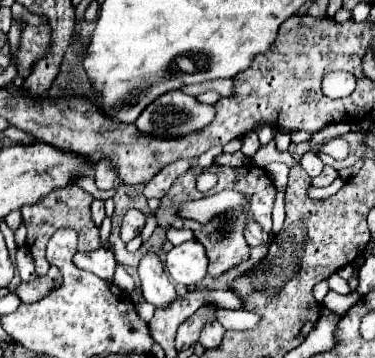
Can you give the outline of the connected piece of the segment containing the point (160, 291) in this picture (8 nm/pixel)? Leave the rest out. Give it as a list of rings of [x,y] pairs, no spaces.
[[[149,253],[141,259],[139,279],[141,279],[143,297],[147,303],[155,307],[169,307],[177,299],[175,285],[167,279],[163,271],[163,263],[155,253]]]

